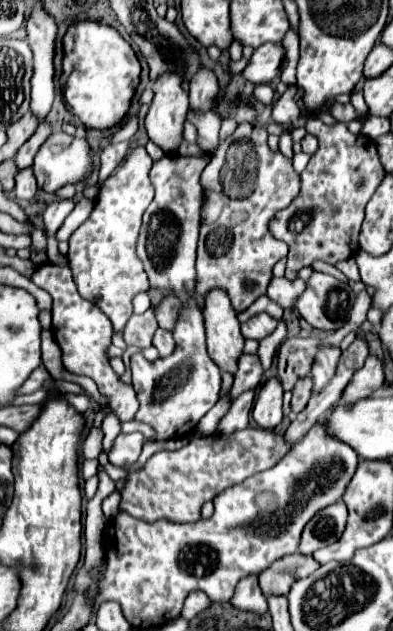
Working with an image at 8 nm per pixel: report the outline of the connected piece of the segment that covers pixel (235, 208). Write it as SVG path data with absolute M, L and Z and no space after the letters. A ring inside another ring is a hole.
M242 121L236 131L220 141L216 153L212 155L210 163L202 171L200 183L204 189L204 205L202 205L202 227L200 227L200 241L198 241L198 303L204 305L204 293L212 287L224 287L228 297L238 313L246 311L260 295L266 293L268 281L272 279L272 267L286 257L288 247L286 243L274 239L268 231L268 221L280 211L286 209L300 193L300 175L292 167L292 159L284 157L280 151L272 151L266 143L266 129L262 125L252 125Z

